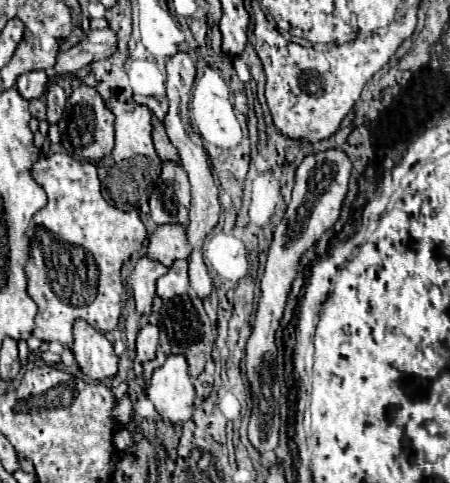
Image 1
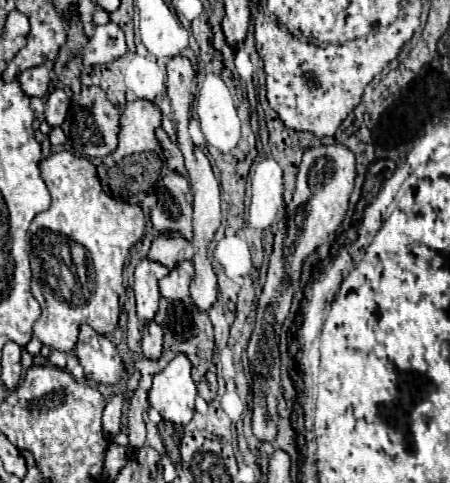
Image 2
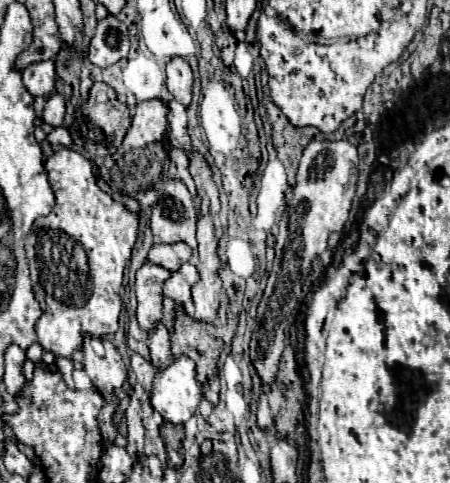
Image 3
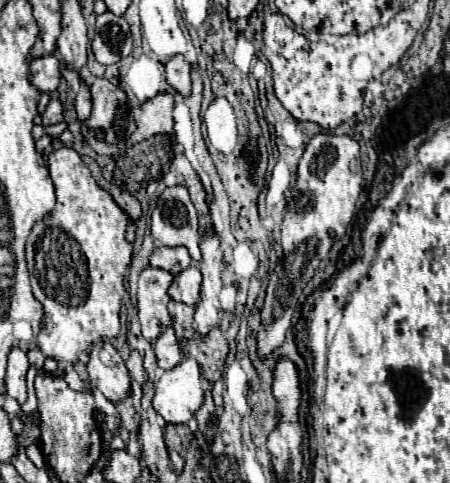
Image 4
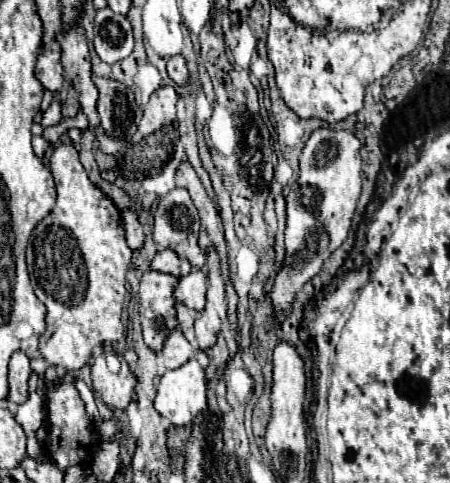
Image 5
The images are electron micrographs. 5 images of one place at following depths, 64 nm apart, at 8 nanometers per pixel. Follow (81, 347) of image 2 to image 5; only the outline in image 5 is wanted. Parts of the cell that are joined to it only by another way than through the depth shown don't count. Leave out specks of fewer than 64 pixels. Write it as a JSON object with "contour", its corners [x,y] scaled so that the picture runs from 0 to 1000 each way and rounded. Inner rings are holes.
{"contour":[[[209,729],[209,754],[204,754],[204,807],[213,820],[227,824],[236,841],[249,841],[267,853],[284,845],[284,836],[298,828],[298,799],[302,799],[302,778],[284,766],[278,745],[256,731],[256,739],[269,752],[262,774],[249,774],[236,758],[231,733]]]}

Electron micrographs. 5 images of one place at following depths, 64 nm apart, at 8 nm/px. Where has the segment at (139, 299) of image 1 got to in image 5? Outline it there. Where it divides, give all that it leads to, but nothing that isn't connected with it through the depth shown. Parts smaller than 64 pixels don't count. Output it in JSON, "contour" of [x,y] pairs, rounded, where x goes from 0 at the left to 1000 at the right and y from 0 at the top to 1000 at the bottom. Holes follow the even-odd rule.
{"contour":[[[347,559],[320,563],[311,580],[311,667],[320,708],[333,725],[356,729],[373,692],[396,679],[387,596],[391,571],[373,571]]]}

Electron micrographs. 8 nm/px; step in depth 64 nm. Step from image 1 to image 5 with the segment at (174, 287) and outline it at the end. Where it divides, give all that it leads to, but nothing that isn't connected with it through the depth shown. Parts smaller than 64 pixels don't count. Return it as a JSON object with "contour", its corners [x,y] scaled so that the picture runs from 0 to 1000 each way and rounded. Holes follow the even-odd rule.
{"contour":[[[427,559],[418,571],[404,571],[391,592],[391,621],[418,638],[449,646],[458,634],[462,571],[449,559]]]}

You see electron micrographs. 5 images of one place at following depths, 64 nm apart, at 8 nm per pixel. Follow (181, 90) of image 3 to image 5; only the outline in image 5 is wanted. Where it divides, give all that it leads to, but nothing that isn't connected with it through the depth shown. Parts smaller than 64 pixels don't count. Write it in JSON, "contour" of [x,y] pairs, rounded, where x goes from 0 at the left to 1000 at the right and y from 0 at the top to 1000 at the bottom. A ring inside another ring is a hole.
{"contour":[[[391,112],[373,124],[373,157],[391,170],[391,174],[409,174],[418,166],[418,145],[413,145],[413,124],[404,112]]]}

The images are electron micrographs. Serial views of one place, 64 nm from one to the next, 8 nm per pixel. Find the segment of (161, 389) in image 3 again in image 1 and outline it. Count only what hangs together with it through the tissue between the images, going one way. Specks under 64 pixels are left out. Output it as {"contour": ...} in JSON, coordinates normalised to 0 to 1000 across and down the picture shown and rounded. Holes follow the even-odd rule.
{"contour":[[[373,737],[364,758],[342,766],[324,820],[338,828],[364,870],[382,878],[418,874],[431,853],[431,795],[418,778],[418,749],[409,737]]]}

